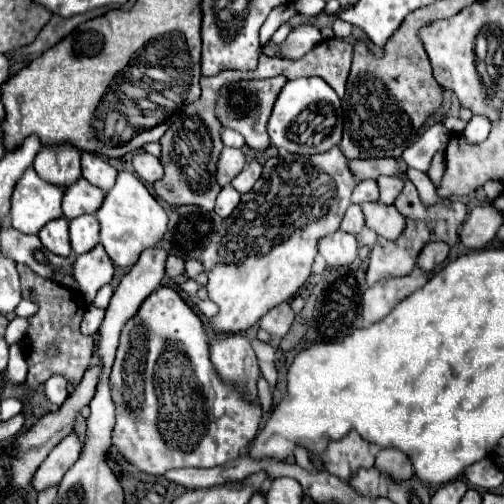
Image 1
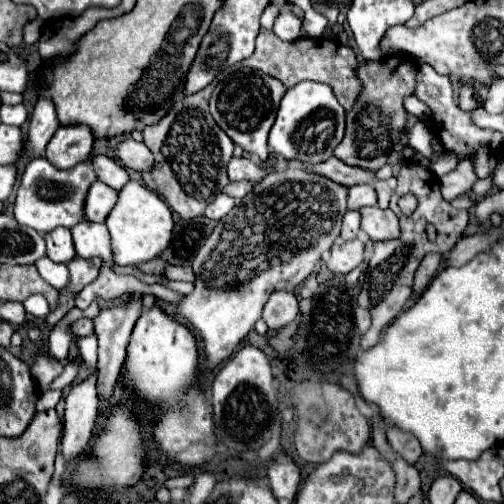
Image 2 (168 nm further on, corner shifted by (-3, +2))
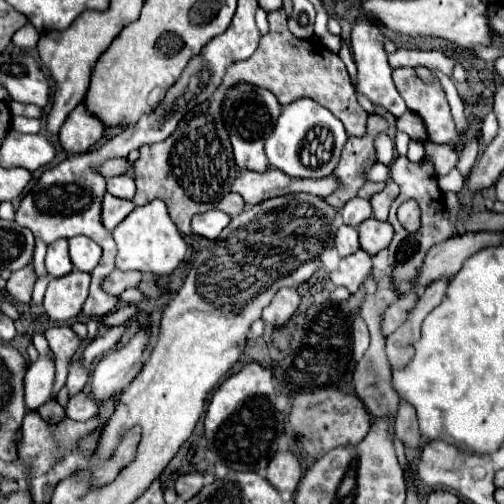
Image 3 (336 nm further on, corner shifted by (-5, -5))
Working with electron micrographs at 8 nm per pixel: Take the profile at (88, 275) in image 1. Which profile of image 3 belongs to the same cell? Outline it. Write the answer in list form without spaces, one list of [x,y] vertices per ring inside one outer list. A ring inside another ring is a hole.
[[[71,271],[65,277],[51,279],[47,293],[45,293],[45,313],[51,317],[51,321],[69,321],[79,315],[87,295],[89,295],[89,273]]]

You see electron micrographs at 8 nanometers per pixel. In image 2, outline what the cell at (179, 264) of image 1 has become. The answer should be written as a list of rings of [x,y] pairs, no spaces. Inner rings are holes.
[[[157,256],[157,258],[153,258],[153,260],[145,262],[145,264],[139,264],[139,268],[141,268],[143,272],[149,272],[149,274],[157,274],[157,276],[165,272],[165,266],[169,266],[169,262],[167,262],[167,260],[163,260],[161,256]]]

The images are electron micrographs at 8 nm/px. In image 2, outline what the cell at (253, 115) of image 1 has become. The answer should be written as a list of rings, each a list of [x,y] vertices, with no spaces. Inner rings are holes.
[[[243,68],[231,76],[227,76],[223,82],[219,82],[211,96],[211,116],[213,120],[227,132],[227,136],[239,144],[243,150],[259,156],[261,160],[269,158],[269,146],[267,146],[267,134],[275,122],[275,114],[279,108],[279,102],[285,94],[285,86],[281,80],[253,68]]]

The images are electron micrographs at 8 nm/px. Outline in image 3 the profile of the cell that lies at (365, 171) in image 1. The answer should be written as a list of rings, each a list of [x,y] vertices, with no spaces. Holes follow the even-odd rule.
[[[267,169],[263,173],[241,171],[231,189],[239,193],[247,205],[257,205],[263,203],[265,199],[289,193],[311,193],[327,197],[331,195],[331,191],[335,191],[335,177],[329,175],[327,179],[319,181],[319,179],[291,179],[289,175],[283,175],[281,171],[275,169]]]

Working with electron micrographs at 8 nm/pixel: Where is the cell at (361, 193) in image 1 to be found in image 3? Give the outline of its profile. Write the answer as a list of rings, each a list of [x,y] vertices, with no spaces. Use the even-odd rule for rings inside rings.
[[[353,197],[351,201],[347,201],[347,203],[343,205],[341,217],[343,217],[343,223],[345,223],[345,225],[359,227],[365,219],[371,217],[371,203],[369,203],[367,199]]]

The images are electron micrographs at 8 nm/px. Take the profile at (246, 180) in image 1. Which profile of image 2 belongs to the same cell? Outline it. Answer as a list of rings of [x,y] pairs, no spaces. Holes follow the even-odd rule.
[[[241,180],[241,182],[229,182],[225,188],[225,194],[233,196],[233,198],[243,198],[245,194],[249,194],[253,190],[253,182],[249,180]]]

